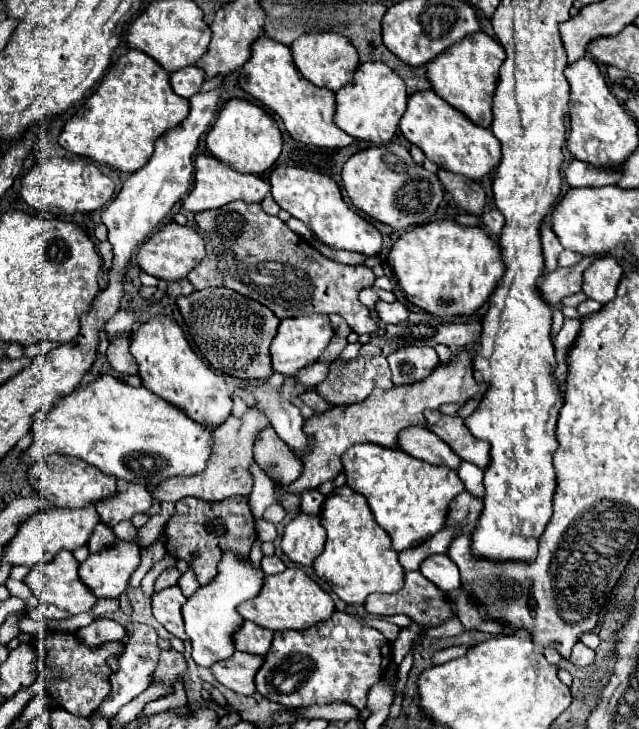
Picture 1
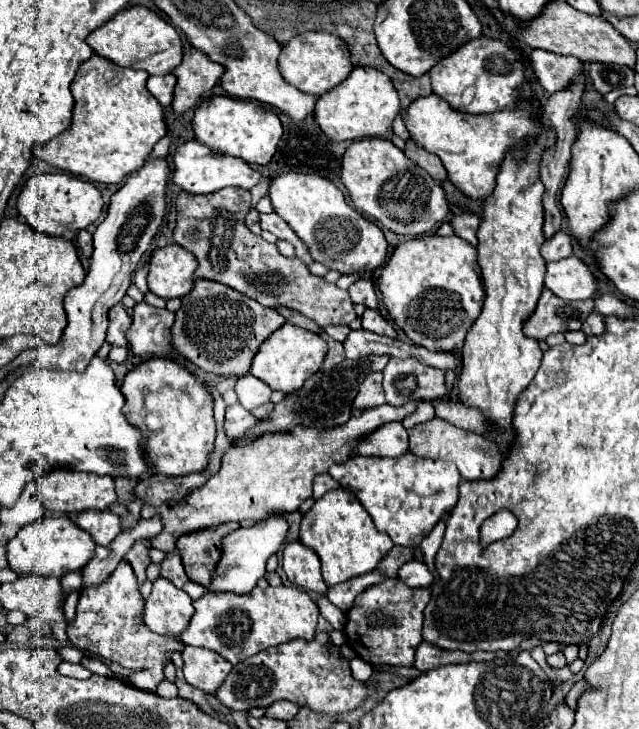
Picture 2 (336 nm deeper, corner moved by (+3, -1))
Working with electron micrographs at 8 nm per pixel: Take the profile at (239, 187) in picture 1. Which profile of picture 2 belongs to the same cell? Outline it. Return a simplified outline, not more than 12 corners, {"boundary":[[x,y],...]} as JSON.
{"boundary":[[199,141],[179,145],[173,183],[191,195],[251,189],[261,173]]}

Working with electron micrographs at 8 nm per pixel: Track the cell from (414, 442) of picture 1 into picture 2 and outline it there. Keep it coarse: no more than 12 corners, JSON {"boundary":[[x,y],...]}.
{"boundary":[[397,421],[367,435],[357,453],[399,457],[409,451],[407,429]]}

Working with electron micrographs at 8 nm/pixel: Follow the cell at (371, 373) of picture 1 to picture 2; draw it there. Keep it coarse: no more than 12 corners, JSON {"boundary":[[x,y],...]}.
{"boundary":[[371,373],[353,401],[355,409],[385,403],[383,375]]}

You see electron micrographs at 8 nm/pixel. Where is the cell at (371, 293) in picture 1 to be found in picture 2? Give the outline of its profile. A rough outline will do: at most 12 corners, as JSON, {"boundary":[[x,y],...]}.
{"boundary":[[359,279],[349,287],[353,303],[379,307],[371,279]]}

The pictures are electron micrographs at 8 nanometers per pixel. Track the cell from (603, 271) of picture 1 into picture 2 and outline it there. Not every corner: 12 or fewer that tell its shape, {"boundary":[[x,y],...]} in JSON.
{"boundary":[[575,255],[547,263],[545,287],[565,301],[593,299],[597,279]]}

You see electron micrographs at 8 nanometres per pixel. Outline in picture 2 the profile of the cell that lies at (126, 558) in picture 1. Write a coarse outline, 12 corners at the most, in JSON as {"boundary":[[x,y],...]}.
{"boundary":[[131,565],[79,593],[67,637],[133,671],[161,673],[177,639],[143,623]]}

